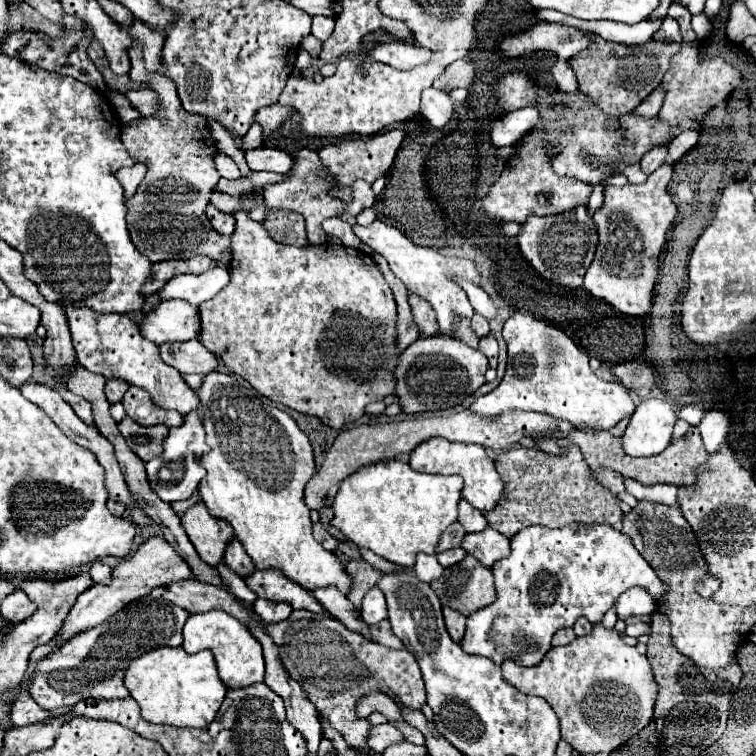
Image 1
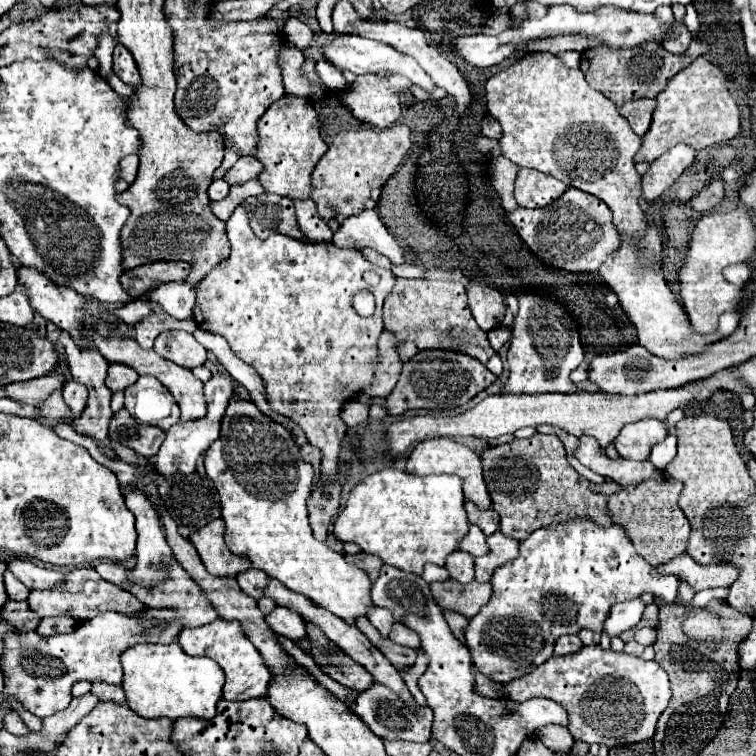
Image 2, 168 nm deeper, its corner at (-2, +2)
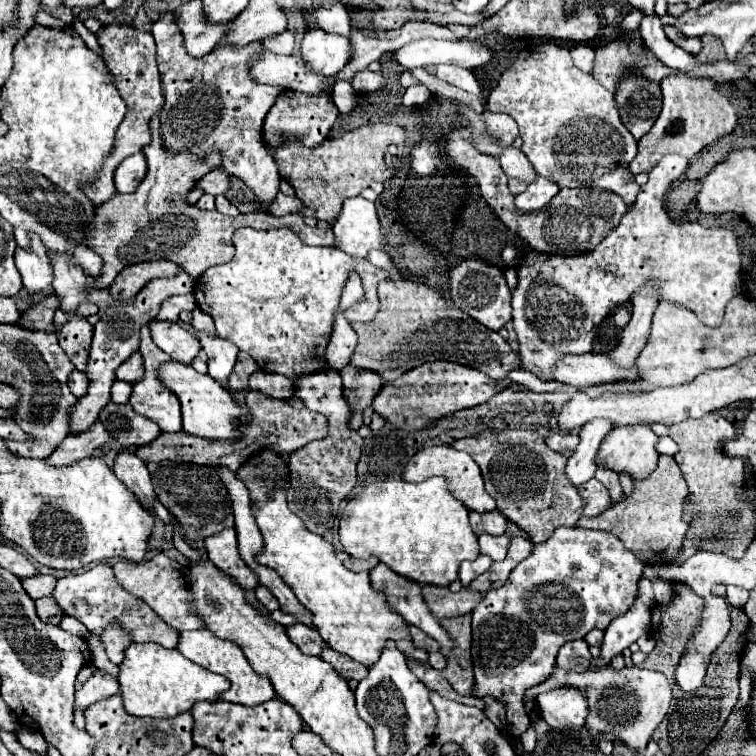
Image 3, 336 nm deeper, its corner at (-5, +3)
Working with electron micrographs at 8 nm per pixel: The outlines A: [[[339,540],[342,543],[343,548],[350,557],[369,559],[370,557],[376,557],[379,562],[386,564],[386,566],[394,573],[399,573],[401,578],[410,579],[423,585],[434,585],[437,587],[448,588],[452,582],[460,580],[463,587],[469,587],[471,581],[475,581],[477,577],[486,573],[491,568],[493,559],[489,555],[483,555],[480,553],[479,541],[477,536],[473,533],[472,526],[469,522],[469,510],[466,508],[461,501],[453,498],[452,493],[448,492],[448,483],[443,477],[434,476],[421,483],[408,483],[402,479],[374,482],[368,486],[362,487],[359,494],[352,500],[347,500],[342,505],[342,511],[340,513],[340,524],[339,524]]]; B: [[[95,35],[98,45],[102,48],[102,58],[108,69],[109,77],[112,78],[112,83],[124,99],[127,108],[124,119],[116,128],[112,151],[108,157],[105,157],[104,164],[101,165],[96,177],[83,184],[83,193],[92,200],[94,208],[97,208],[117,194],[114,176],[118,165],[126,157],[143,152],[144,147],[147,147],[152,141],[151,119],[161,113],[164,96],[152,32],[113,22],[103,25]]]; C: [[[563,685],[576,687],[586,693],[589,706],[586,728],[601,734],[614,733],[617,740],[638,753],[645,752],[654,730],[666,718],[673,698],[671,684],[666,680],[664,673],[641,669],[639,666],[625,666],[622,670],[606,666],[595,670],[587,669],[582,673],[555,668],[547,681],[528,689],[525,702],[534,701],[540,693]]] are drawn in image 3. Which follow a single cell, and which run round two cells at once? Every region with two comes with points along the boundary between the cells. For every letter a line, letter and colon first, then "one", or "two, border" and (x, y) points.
A: two, border (481, 554), (474, 560), (465, 560), (459, 566), (459, 579)
B: one
C: one

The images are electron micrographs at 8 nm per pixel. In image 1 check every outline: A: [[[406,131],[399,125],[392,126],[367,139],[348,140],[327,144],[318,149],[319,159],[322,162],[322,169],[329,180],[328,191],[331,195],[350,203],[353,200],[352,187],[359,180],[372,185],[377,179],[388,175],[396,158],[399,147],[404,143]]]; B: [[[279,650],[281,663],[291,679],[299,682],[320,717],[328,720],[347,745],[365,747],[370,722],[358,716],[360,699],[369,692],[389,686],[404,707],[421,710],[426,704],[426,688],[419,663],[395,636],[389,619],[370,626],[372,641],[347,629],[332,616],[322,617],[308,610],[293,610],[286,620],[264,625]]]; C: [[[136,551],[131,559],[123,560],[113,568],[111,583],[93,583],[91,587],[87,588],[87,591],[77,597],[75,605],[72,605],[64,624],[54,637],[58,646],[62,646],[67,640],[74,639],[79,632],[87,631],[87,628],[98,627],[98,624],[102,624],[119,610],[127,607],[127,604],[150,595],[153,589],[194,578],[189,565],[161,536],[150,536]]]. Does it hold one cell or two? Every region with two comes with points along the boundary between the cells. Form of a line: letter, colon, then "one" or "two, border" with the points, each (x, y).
A: one
B: two, border (372, 641), (387, 647), (403, 648)
C: one

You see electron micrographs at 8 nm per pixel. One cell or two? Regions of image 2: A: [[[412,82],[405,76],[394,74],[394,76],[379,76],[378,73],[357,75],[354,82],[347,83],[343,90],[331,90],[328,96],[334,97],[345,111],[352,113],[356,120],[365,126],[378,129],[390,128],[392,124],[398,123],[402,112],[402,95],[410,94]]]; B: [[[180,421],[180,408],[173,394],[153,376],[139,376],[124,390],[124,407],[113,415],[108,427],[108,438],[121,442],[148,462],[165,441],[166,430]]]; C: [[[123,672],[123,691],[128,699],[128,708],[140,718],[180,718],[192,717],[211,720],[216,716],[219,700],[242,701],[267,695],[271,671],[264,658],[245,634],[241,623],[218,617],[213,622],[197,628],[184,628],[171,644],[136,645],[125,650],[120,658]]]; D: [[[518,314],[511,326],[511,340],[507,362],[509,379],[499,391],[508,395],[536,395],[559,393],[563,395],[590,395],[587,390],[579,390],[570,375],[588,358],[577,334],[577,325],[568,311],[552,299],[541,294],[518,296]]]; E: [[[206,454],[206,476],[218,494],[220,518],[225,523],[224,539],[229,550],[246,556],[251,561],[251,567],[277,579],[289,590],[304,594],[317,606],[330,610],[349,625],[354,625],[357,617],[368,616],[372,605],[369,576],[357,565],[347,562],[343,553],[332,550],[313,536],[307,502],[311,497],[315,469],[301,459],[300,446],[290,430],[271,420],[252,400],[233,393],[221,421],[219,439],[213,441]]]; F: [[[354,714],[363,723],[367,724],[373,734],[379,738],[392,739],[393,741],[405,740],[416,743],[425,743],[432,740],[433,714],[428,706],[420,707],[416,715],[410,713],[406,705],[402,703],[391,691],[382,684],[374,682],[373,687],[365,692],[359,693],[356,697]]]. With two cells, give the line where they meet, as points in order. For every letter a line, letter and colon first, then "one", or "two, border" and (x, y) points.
A: one
B: two, border (124, 406), (126, 411), (137, 421), (159, 425), (165, 431)
C: two, border (176, 640), (190, 655), (207, 655), (221, 668), (224, 678), (221, 688), (222, 697)
D: one
E: one
F: one

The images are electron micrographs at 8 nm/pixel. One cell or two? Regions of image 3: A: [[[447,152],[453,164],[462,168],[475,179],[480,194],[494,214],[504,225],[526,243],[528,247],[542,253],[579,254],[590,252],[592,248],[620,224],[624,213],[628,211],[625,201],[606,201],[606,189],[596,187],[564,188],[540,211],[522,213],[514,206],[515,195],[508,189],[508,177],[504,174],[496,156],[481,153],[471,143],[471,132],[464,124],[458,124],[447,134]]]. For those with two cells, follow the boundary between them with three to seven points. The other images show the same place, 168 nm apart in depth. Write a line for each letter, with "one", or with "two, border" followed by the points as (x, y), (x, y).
A: one

